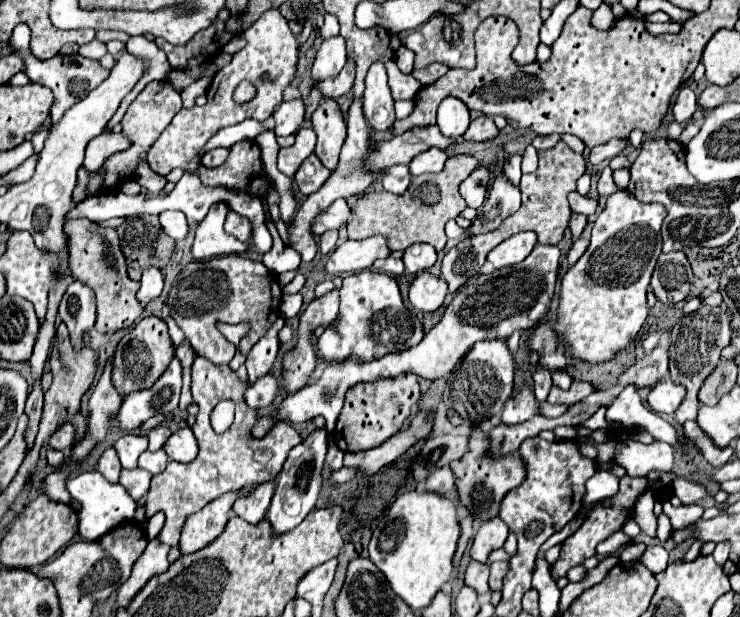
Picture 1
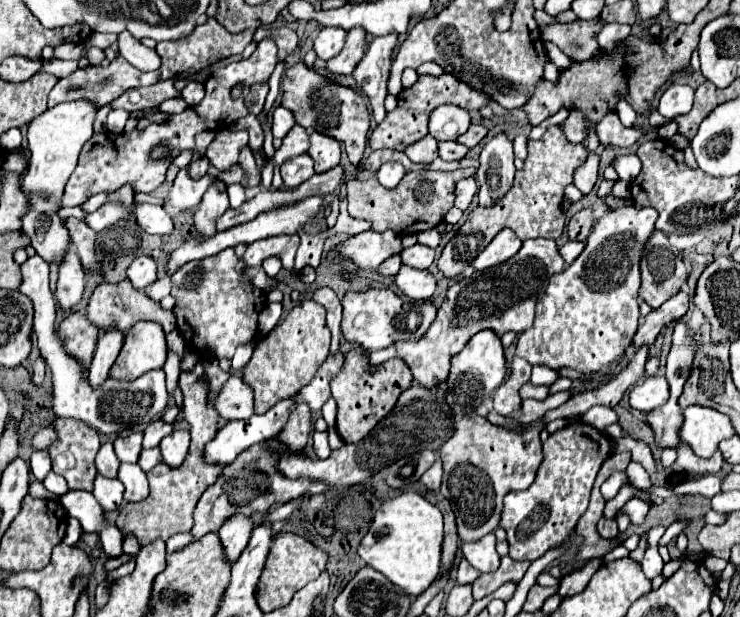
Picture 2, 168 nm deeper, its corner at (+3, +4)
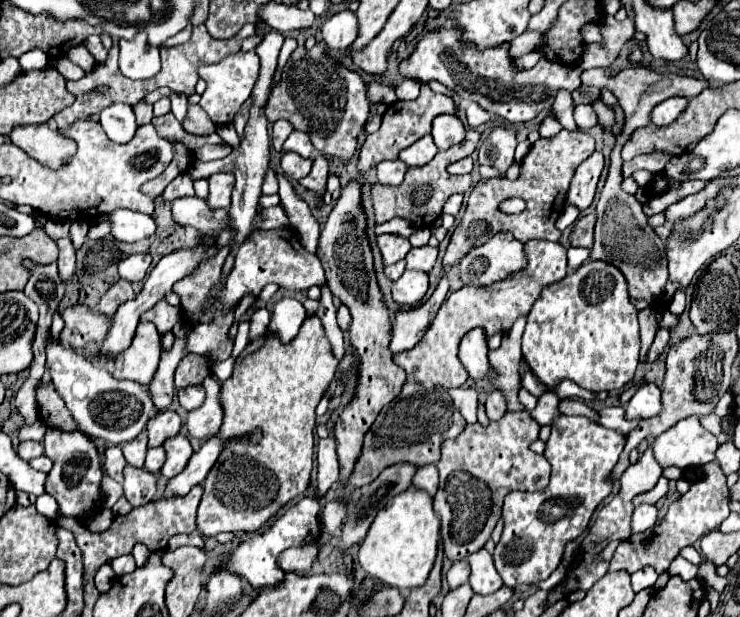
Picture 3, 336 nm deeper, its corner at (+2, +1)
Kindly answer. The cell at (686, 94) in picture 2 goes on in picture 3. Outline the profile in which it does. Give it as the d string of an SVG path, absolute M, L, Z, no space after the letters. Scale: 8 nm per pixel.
M669 97L669 99L665 99L663 103L659 103L653 109L653 113L651 113L653 123L659 125L659 127L673 123L685 111L687 103L689 103L689 99L685 99L685 97Z

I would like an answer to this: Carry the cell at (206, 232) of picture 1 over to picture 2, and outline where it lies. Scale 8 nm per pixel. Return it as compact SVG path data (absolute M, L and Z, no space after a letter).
M216 180L212 188L202 196L196 212L194 212L194 224L196 230L204 236L214 236L216 234L216 218L222 216L230 208L228 204L228 194L226 194L226 184L222 180Z

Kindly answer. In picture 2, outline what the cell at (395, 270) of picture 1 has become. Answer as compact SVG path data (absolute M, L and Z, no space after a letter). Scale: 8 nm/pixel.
M396 254L396 256L388 258L388 260L384 260L384 262L378 266L378 272L380 272L382 276L396 276L398 270L400 270L400 264L402 264L402 260L400 260L400 256Z

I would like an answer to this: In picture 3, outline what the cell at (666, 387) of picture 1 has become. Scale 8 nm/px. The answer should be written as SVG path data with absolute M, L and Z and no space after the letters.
M641 383L637 393L631 397L625 409L627 419L635 417L653 417L657 411L661 411L661 389L655 383Z

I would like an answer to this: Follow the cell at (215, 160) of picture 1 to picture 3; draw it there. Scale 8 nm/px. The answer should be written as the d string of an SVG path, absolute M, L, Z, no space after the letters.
M189 171L177 175L163 191L165 201L171 203L177 197L185 197L185 195L195 195L195 187L193 187L193 177L189 175Z

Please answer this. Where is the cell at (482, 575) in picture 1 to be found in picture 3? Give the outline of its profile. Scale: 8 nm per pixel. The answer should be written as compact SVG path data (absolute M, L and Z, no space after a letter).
M465 559L455 561L455 563L453 563L453 567L451 567L451 569L449 569L449 573L447 573L449 587L451 587L451 589L455 589L455 587L463 585L467 579L469 579L469 563L467 563Z

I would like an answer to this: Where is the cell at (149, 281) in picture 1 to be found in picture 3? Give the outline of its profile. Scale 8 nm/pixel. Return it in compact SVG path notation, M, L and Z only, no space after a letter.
M145 253L145 255L129 255L127 259L123 259L119 263L119 275L125 281L139 283L139 281L145 279L145 275L149 271L149 265L151 265L151 255L149 253Z

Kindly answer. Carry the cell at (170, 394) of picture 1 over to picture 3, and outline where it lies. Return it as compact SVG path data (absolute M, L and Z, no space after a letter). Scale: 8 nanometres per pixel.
M51 331L45 339L47 353L47 371L51 373L55 391L65 401L71 417L79 425L81 431L89 433L95 439L103 439L107 445L121 445L129 439L135 439L155 413L155 405L151 399L151 391L147 385L135 381L119 381L115 379L105 365L93 363L71 347L63 347L53 339Z

